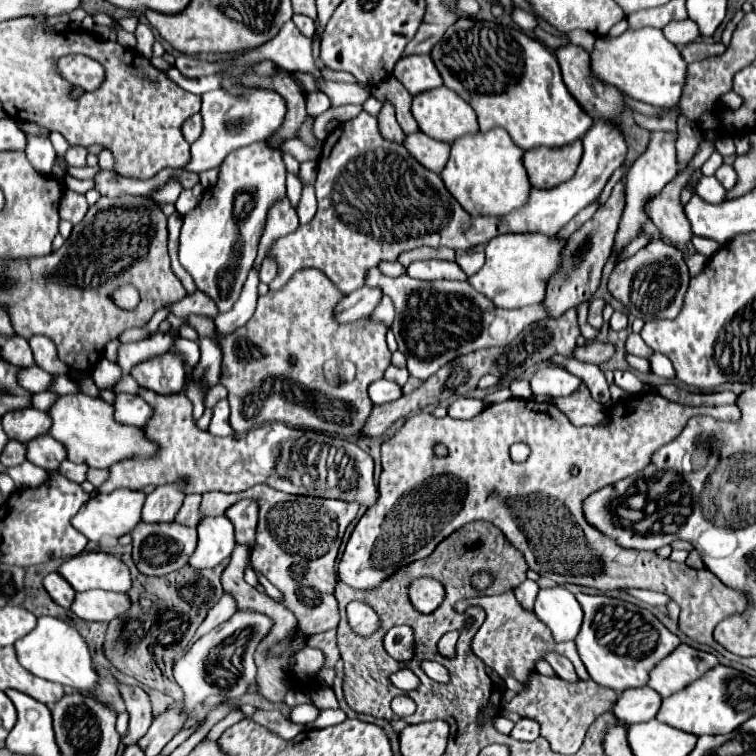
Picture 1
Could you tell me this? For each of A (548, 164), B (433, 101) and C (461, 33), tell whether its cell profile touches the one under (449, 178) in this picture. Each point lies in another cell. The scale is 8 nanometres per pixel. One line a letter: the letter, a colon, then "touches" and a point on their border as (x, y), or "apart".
A: touches (526, 170)
B: touches (464, 135)
C: touches (506, 132)

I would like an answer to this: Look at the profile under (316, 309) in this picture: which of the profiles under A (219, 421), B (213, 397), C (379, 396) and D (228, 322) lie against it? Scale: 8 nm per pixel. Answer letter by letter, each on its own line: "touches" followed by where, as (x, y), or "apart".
A: touches (229, 416)
B: touches (225, 387)
C: touches (368, 389)
D: touches (246, 321)

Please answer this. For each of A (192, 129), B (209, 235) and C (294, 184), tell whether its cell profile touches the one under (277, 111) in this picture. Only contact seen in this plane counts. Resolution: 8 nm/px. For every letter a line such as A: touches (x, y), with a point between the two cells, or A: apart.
A: touches (201, 128)
B: touches (241, 147)
C: apart

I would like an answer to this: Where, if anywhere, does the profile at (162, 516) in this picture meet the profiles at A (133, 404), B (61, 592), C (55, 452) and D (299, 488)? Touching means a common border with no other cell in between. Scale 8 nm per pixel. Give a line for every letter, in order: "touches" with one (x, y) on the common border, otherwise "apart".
A: apart
B: apart
C: apart
D: touches (175, 482)

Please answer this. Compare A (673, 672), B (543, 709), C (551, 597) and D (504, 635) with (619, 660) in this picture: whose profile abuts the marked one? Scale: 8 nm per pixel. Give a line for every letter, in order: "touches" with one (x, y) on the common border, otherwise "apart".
A: touches (660, 661)
B: touches (605, 686)
C: touches (583, 615)
D: touches (581, 660)

